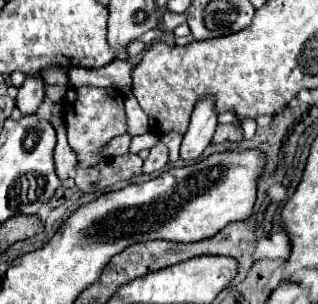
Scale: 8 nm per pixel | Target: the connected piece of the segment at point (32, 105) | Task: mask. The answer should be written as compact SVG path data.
M27 75L25 83L19 87L19 95L17 95L17 107L23 115L35 113L39 103L45 97L45 83L41 79L41 75Z

